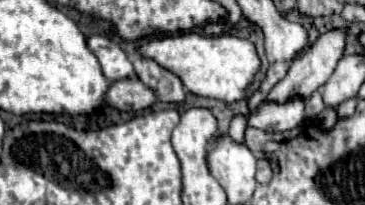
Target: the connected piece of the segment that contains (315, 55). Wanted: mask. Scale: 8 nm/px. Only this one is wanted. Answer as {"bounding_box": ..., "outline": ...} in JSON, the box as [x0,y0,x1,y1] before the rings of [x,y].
{"bounding_box":[267,27,349,101],"outline":[[[339,27],[339,29],[329,29],[325,33],[321,33],[313,43],[311,47],[307,47],[307,51],[303,51],[299,57],[293,59],[287,75],[269,91],[267,99],[271,101],[287,101],[291,99],[293,95],[301,95],[301,97],[311,97],[313,91],[317,91],[317,87],[321,83],[325,83],[331,73],[335,71],[339,59],[343,57],[343,51],[345,51],[345,43],[347,43],[347,35],[349,35],[349,29],[347,27]]]}

